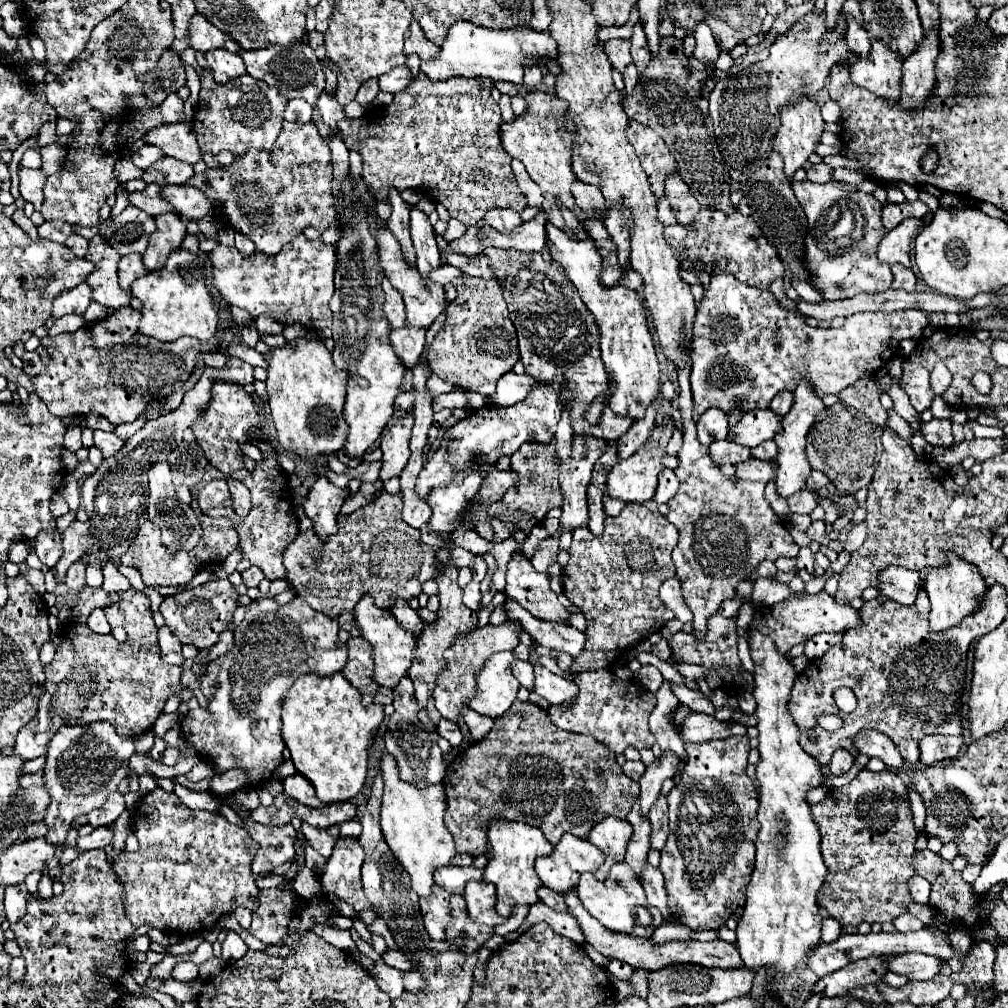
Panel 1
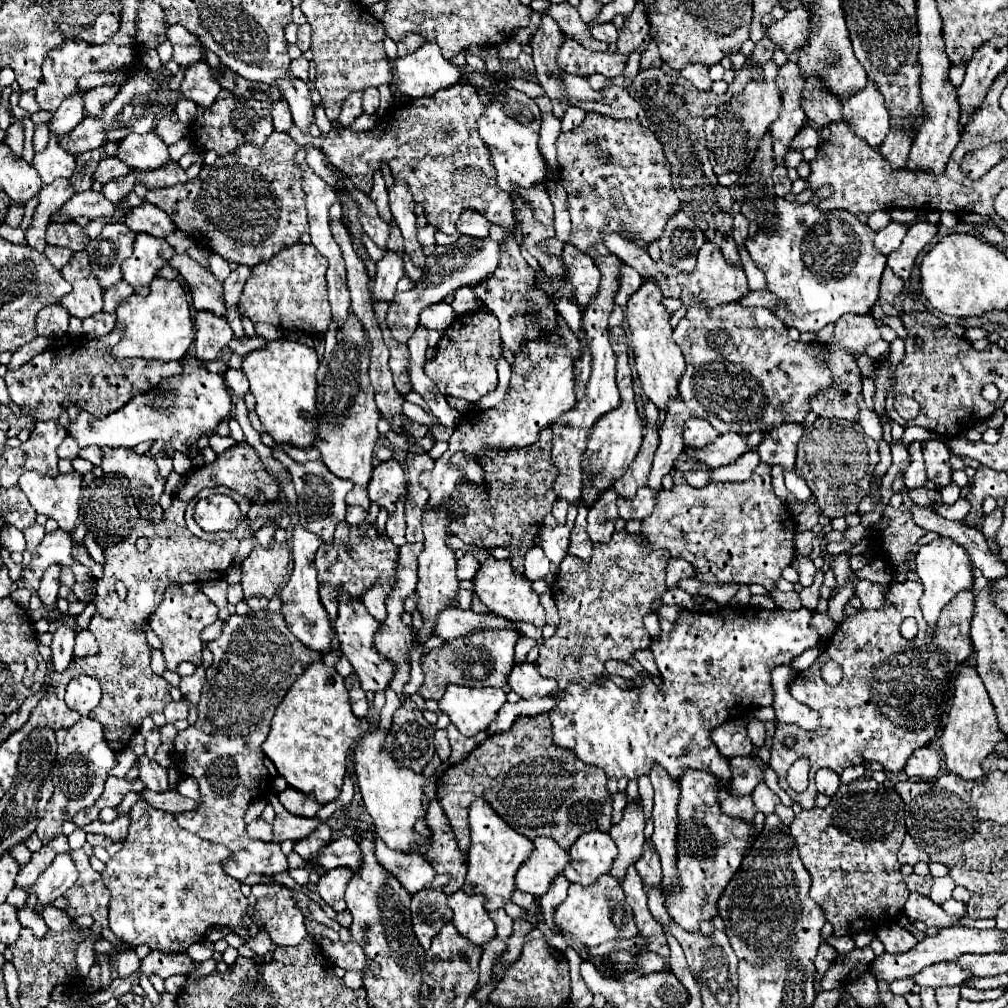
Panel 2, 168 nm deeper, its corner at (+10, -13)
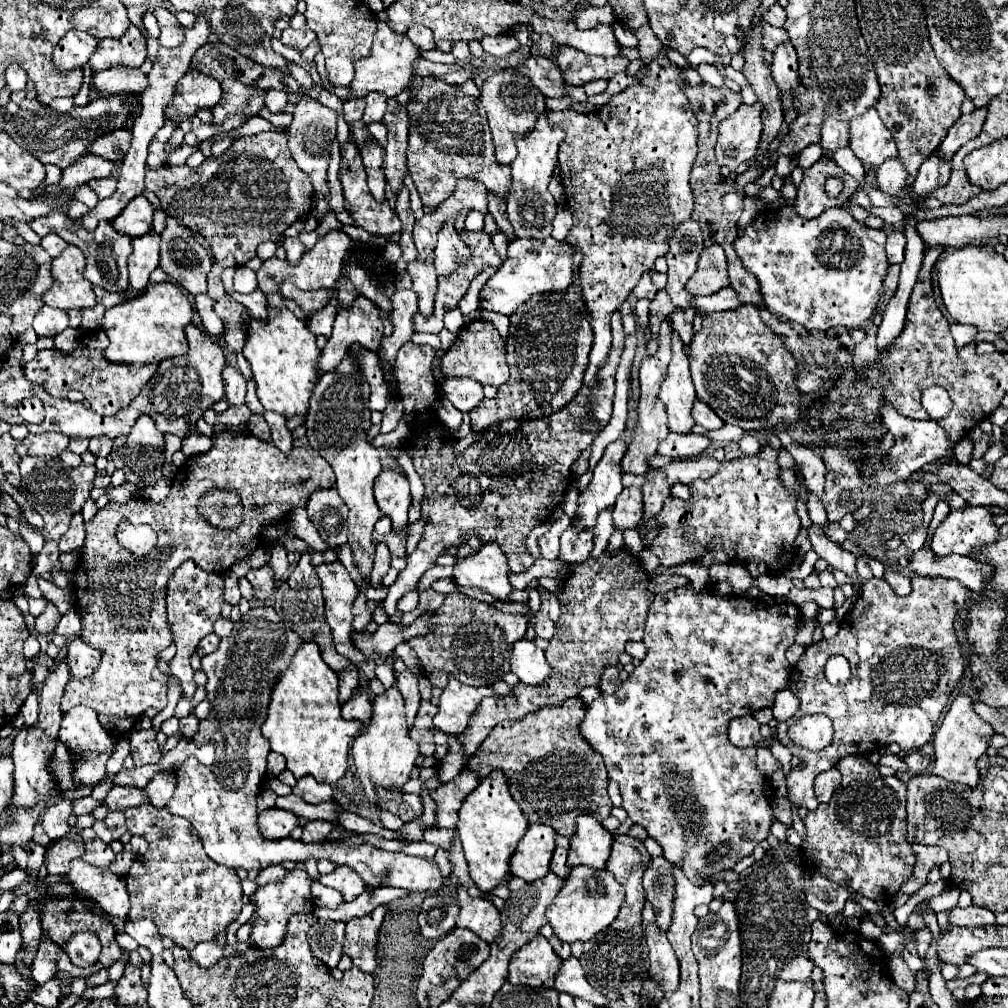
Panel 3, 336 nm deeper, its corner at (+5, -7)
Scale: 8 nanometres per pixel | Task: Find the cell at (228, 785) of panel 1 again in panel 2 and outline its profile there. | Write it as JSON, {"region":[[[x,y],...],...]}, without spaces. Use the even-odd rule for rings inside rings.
{"region":[[[143,791],[143,799],[149,801],[153,807],[159,807],[161,811],[169,813],[183,813],[183,811],[193,811],[199,807],[199,801],[191,801],[177,791],[165,791],[165,793],[155,793],[155,791]]]}

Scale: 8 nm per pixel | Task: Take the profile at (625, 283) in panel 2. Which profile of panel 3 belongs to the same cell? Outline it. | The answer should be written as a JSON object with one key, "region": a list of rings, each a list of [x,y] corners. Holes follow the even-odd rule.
{"region":[[[644,273],[642,275],[642,279],[638,281],[638,285],[634,287],[634,295],[638,297],[638,299],[642,299],[642,297],[646,297],[646,299],[654,299],[654,295],[656,295],[656,287],[654,287],[654,283],[652,283],[652,279],[650,279],[650,275],[648,273]]]}

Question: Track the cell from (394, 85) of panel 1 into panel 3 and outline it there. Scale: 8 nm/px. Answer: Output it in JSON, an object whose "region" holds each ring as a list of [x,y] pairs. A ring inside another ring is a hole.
{"region":[[[368,93],[366,97],[366,111],[364,111],[364,123],[374,123],[374,121],[382,121],[384,113],[386,113],[386,97],[384,93]]]}

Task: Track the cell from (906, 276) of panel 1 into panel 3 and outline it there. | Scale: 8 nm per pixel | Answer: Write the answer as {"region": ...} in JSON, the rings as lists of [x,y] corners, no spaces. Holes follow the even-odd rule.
{"region":[[[890,265],[888,267],[888,275],[884,277],[884,293],[888,297],[892,297],[896,287],[898,287],[898,273],[900,273],[900,265]]]}

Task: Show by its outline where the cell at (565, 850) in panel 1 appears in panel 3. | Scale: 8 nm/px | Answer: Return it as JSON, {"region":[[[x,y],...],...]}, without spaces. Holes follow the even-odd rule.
{"region":[[[530,823],[510,859],[512,875],[522,877],[528,883],[542,879],[544,873],[548,873],[550,869],[550,859],[554,853],[554,835],[556,831],[552,831],[548,825]]]}

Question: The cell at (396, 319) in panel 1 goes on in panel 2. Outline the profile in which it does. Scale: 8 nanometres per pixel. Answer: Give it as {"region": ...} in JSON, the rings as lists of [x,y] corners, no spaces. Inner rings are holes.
{"region":[[[387,251],[381,261],[377,261],[377,273],[373,281],[373,297],[375,301],[387,301],[395,297],[395,285],[403,277],[403,259],[401,253]]]}

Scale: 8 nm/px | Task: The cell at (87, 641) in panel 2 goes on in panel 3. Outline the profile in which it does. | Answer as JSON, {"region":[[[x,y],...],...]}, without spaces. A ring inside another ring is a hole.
{"region":[[[80,637],[72,639],[66,651],[66,661],[72,677],[88,677],[96,671],[96,665],[100,663],[100,653],[92,647],[88,647]]]}

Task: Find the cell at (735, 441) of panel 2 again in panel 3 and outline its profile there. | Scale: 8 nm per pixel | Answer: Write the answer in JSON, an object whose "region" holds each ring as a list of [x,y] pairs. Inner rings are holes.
{"region":[[[668,433],[668,437],[660,441],[656,453],[670,459],[688,459],[688,457],[698,457],[708,445],[710,445],[710,439],[704,435]]]}

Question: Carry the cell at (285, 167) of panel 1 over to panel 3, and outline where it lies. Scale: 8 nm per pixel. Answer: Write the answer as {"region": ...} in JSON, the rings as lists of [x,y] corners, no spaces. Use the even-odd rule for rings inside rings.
{"region":[[[266,131],[250,137],[240,137],[232,143],[228,151],[220,157],[206,157],[206,161],[198,169],[188,169],[188,165],[180,167],[146,167],[146,189],[152,191],[160,199],[160,207],[166,215],[176,217],[192,231],[200,233],[210,251],[212,251],[212,271],[208,273],[208,297],[218,301],[224,297],[222,291],[222,271],[226,267],[240,267],[246,265],[252,257],[256,257],[256,247],[264,241],[278,241],[278,235],[284,233],[296,219],[304,217],[312,209],[314,193],[308,175],[296,165],[286,147],[286,133]]]}

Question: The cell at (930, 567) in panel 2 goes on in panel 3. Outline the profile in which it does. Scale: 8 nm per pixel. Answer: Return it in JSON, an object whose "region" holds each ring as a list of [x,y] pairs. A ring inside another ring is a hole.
{"region":[[[966,505],[964,509],[950,509],[948,517],[936,529],[930,549],[938,557],[950,553],[968,555],[974,547],[994,543],[1000,533],[992,517],[990,507]]]}

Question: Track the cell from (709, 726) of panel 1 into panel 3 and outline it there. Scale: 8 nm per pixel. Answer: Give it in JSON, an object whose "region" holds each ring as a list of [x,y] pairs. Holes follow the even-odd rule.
{"region":[[[744,715],[732,721],[728,727],[730,743],[736,747],[762,747],[764,739],[760,735],[760,723],[754,715]]]}

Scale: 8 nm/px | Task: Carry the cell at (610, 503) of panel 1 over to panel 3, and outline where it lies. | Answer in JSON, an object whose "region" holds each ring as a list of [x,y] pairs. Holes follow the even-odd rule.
{"region":[[[608,509],[608,511],[602,511],[598,515],[598,523],[594,527],[594,549],[592,549],[590,557],[600,557],[604,553],[612,531],[614,531],[614,527],[612,527],[612,509]]]}

